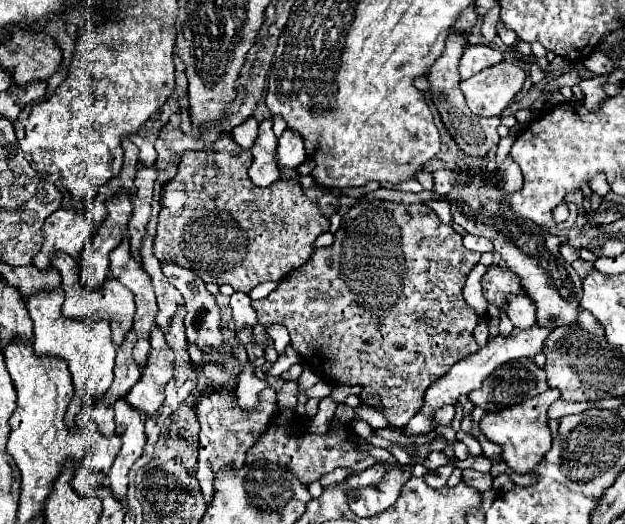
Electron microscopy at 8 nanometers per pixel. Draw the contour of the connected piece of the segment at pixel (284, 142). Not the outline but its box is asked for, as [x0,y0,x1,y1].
[277,129,307,167]

